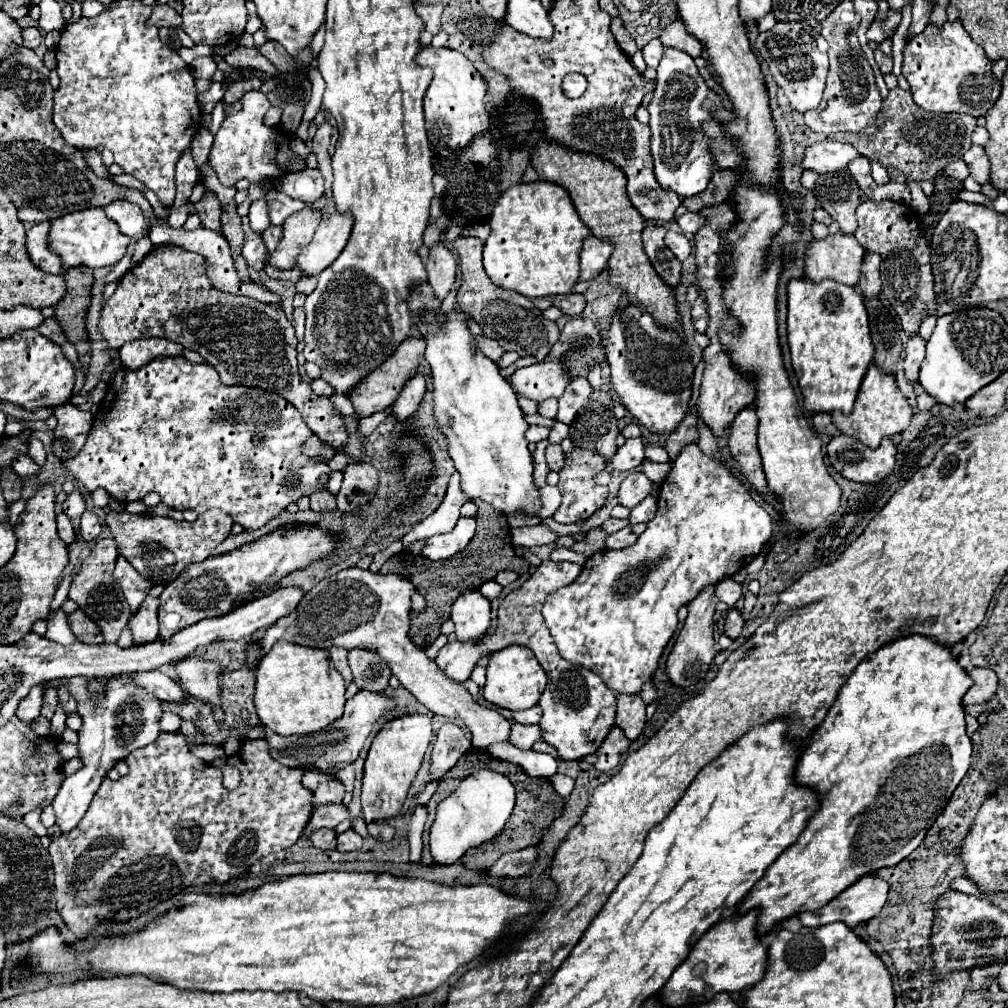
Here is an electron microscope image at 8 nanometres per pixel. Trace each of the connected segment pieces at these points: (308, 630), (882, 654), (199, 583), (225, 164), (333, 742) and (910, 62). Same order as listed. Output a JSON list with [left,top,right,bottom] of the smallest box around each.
[[262,567,512,747],[740,635,974,935],[158,523,338,639],[208,91,300,187],[266,691,394,773],[902,21,1000,119]]

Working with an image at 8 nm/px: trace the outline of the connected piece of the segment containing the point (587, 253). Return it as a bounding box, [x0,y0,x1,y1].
[580,235,612,283]

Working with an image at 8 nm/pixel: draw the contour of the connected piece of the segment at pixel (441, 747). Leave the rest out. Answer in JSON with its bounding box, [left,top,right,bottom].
[430,723,470,781]

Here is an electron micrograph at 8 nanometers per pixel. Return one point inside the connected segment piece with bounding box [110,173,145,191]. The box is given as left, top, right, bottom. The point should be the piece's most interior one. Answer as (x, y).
(126, 180)

